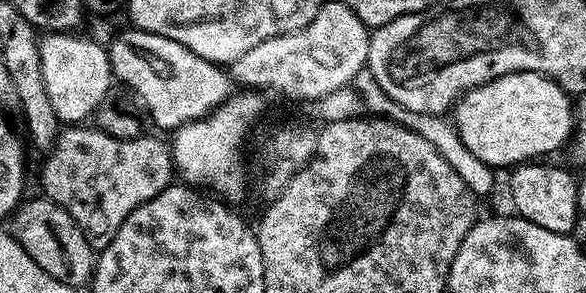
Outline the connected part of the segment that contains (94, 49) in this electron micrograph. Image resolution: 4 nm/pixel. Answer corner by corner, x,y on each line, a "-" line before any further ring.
48,32
39,39
40,64
44,70
44,88
59,121
74,126
93,117
100,102
112,91
110,54
94,40
74,32

